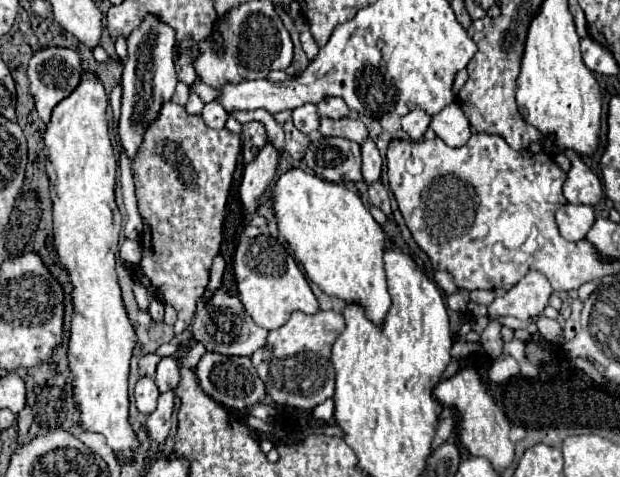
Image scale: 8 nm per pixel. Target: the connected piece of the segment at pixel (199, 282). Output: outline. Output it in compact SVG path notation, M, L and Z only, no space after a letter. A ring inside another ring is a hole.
M168 101L162 105L154 123L146 127L142 145L136 157L132 159L138 211L144 221L144 237L140 237L142 243L140 269L150 279L152 287L160 291L164 301L176 309L178 319L174 323L174 335L180 335L184 329L190 327L196 311L196 301L208 285L212 259L220 251L222 221L238 155L240 155L240 135L230 133L228 129L208 129L200 121L200 115L188 115L182 105Z

